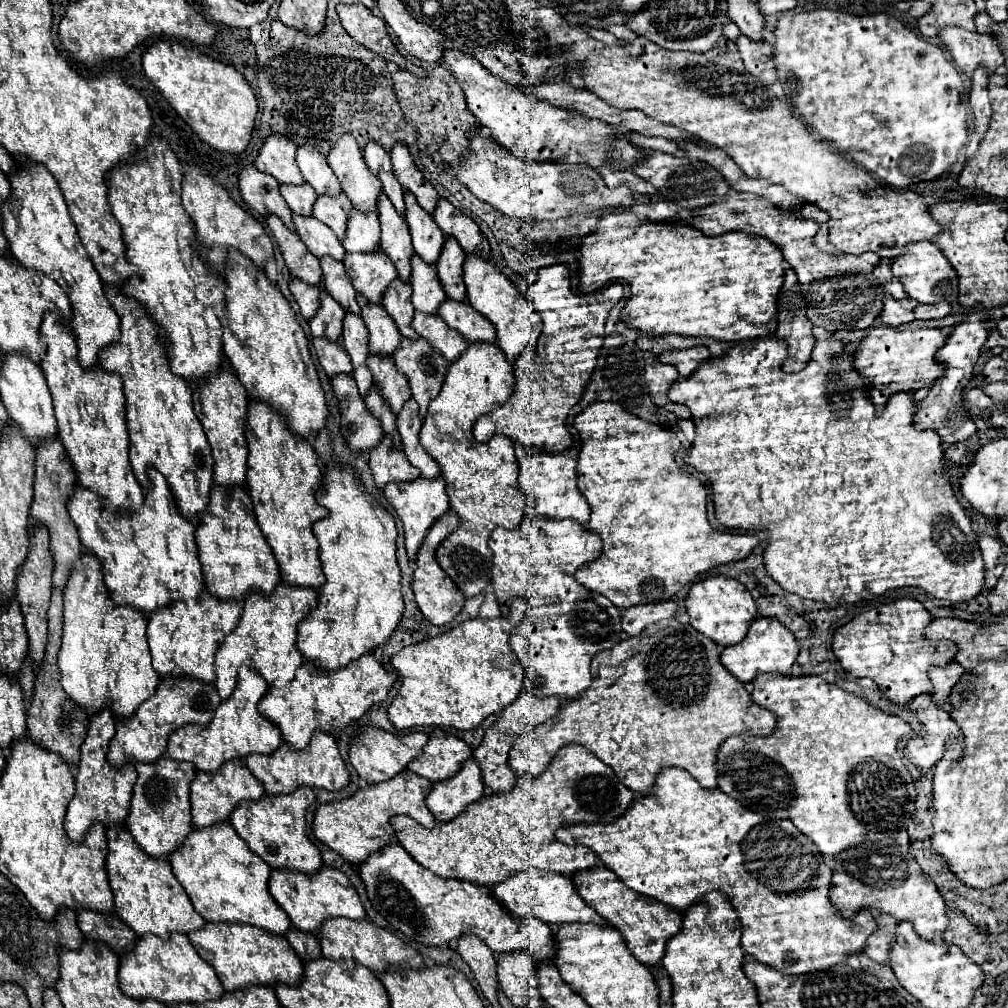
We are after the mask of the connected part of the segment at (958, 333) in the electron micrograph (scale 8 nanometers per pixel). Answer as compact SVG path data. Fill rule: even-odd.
M967 319L963 323L957 323L949 333L947 343L937 351L937 359L941 359L947 369L959 367L963 371L963 381L971 379L981 347L989 337L989 331L985 327L985 319Z

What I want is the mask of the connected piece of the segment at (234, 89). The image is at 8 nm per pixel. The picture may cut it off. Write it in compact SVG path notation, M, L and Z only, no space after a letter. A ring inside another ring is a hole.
M155 41L143 55L143 71L147 79L161 91L161 95L171 103L171 107L179 113L179 117L197 133L197 137L207 143L209 147L221 151L239 155L247 149L251 141L251 131L255 127L255 115L259 111L257 97L251 89L251 85L245 81L241 73L237 73L233 67L223 65L221 61L215 61L211 57L205 57L197 53L195 49L185 47L177 41Z

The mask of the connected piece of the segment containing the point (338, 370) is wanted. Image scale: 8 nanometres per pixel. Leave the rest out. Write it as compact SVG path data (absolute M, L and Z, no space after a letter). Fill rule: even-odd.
M313 339L313 345L315 345L315 353L319 357L319 363L325 369L329 379L333 379L335 375L341 375L341 373L345 373L345 375L351 373L351 361L341 343L331 343L327 339Z

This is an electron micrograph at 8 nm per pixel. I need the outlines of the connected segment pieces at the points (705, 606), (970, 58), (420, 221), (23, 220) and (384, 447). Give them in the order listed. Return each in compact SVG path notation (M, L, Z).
M709 577L705 581L699 581L691 587L687 593L687 613L691 617L691 627L695 627L699 633L715 641L719 647L737 645L745 635L753 619L757 617L757 607L749 591L731 577Z
M949 27L941 29L939 37L949 49L957 67L965 71L965 75L969 77L977 65L985 65L989 73L993 73L1003 63L999 43L991 33L977 33L977 31L965 31L961 27Z
M405 193L405 221L409 225L411 237L413 237L413 247L415 253L427 263L427 265L435 265L437 257L441 255L443 243L445 243L445 235L441 233L441 229L437 227L437 223L433 221L433 217L429 213L425 213L415 197L411 193Z
M19 165L19 173L11 175L9 181L13 193L1 205L3 231L9 241L9 249L23 267L41 271L67 293L73 307L73 333L79 347L77 359L81 367L95 367L99 363L99 351L119 341L121 321L105 297L103 281L79 239L65 197L53 175L43 165L29 165L29 169Z
M385 437L369 453L369 467L379 489L383 489L387 483L405 483L419 477L419 469L407 461L405 453L399 451L389 437Z

